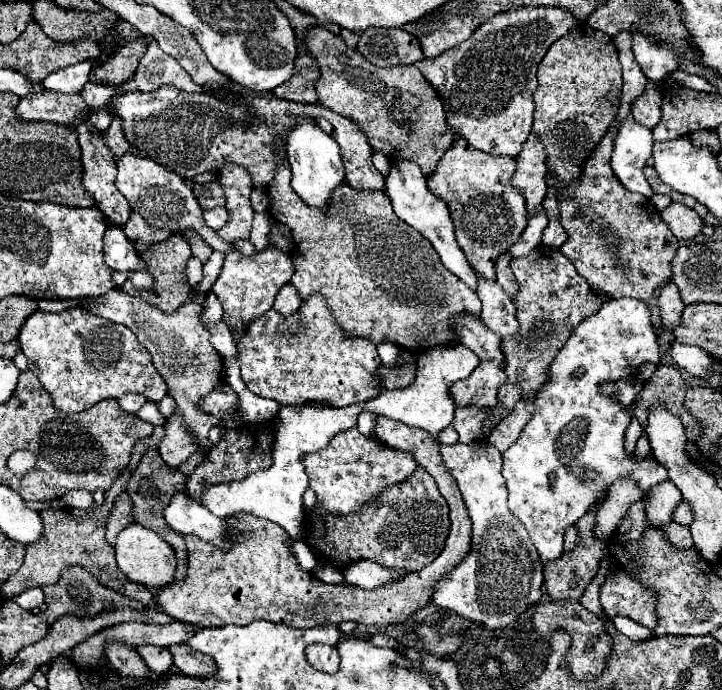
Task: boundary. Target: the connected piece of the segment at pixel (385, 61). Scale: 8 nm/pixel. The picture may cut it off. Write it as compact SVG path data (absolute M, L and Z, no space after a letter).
M368 28L360 34L358 52L374 66L410 66L424 60L420 42L404 28Z

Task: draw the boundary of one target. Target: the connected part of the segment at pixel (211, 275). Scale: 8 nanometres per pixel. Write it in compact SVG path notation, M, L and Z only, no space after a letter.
M214 252L210 256L210 260L204 264L204 280L198 286L194 286L194 288L200 290L200 292L208 292L212 288L214 280L218 278L220 270L222 270L222 262L224 262L224 254L222 252Z

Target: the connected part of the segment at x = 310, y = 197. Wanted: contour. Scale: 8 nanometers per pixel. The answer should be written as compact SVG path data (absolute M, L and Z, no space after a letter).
M300 118L296 124L298 126L292 130L288 138L288 162L292 168L292 188L310 208L328 210L332 192L346 182L340 148L332 136L324 134L316 126L316 122Z

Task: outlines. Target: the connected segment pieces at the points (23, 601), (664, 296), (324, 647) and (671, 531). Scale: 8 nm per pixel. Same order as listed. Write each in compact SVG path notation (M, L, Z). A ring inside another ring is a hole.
M32 588L32 590L26 590L26 592L18 594L14 600L24 610L34 610L36 606L44 604L44 592L42 592L42 588Z
M666 284L658 296L658 308L660 308L660 320L668 330L676 330L676 326L680 326L682 320L682 310L684 310L684 302L676 290L674 284Z
M310 644L306 648L306 658L310 662L312 668L326 672L326 674L334 674L338 672L338 664L340 664L340 656L336 646L328 646L328 644Z
M670 524L670 526L664 526L662 530L666 530L668 538L672 544L680 546L680 548L688 548L692 546L692 536L690 536L690 530L686 526L680 526L680 524Z

